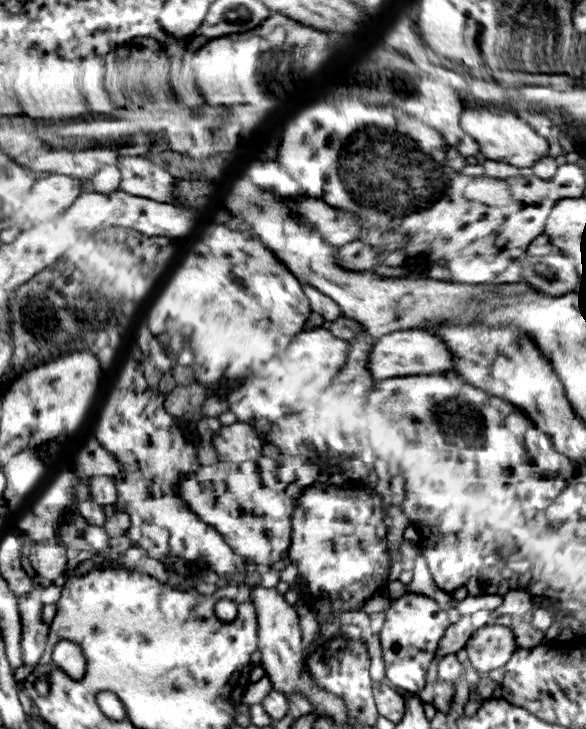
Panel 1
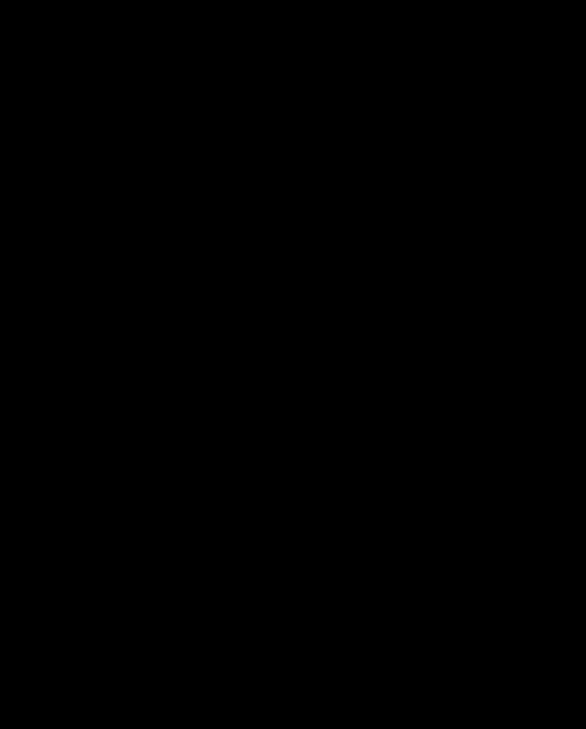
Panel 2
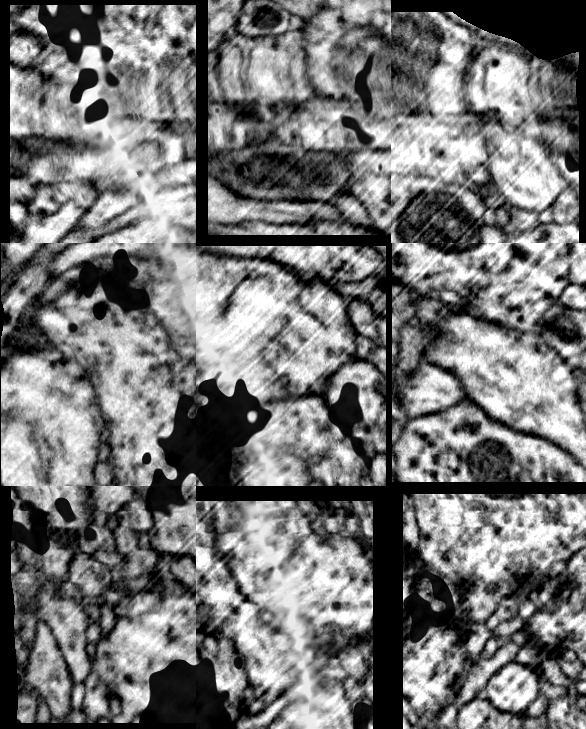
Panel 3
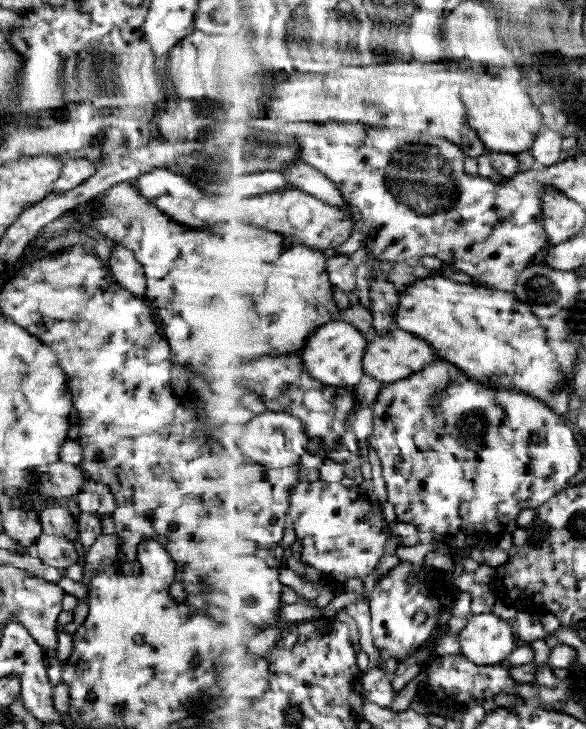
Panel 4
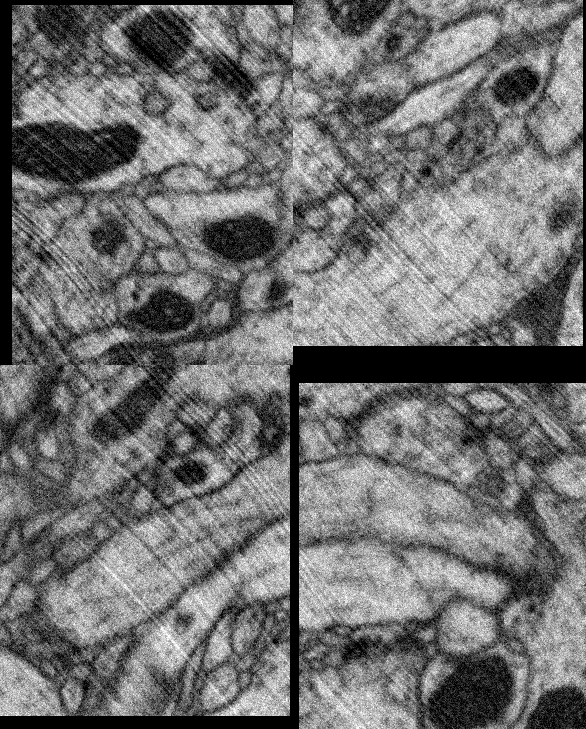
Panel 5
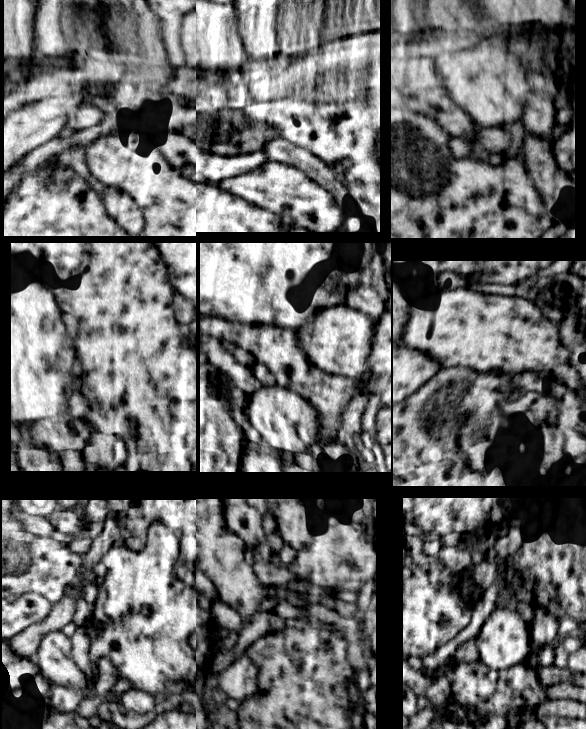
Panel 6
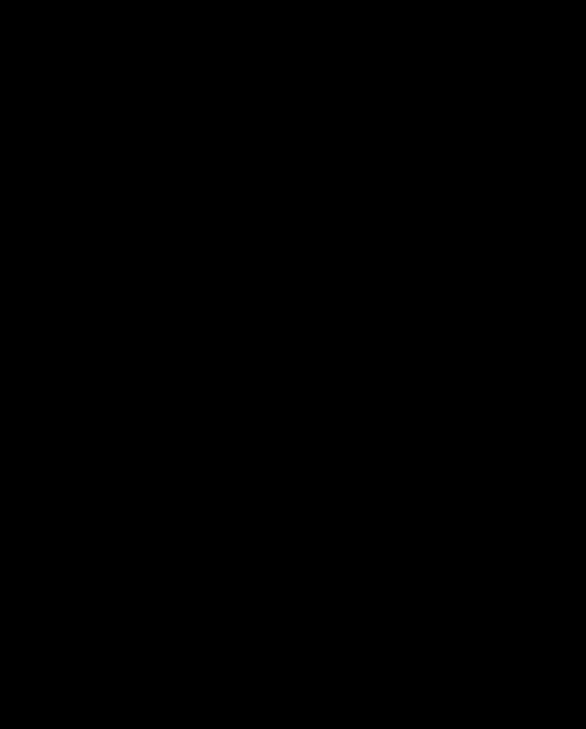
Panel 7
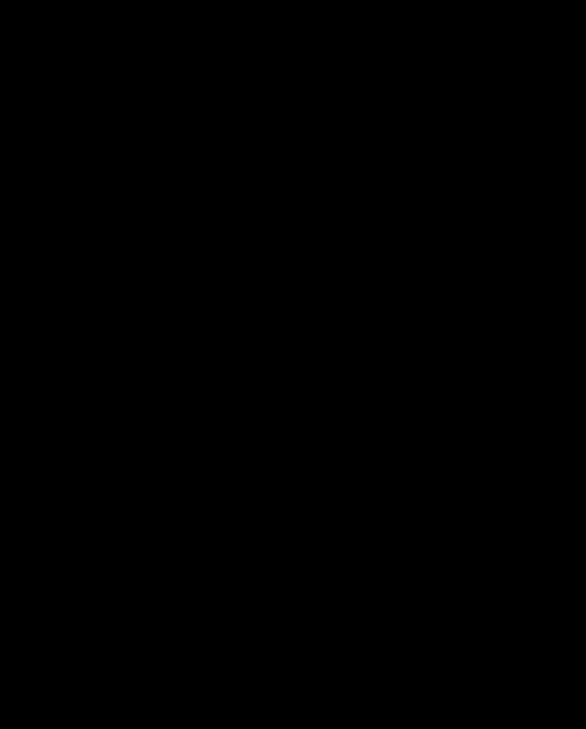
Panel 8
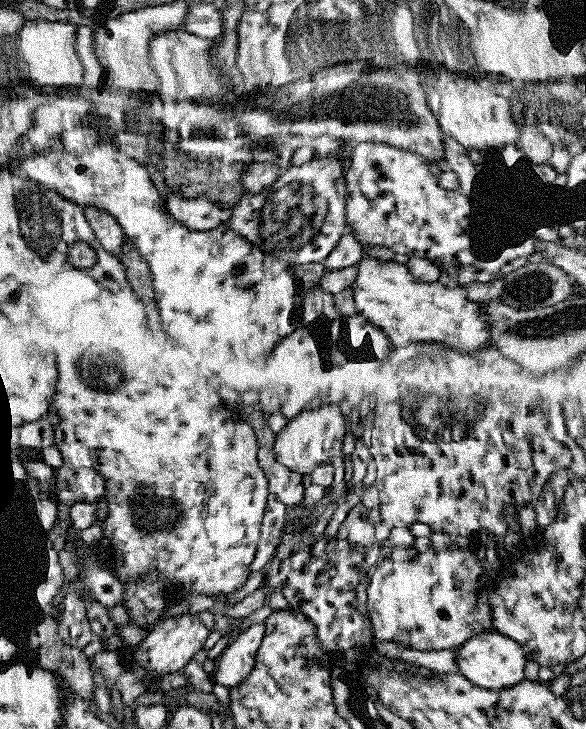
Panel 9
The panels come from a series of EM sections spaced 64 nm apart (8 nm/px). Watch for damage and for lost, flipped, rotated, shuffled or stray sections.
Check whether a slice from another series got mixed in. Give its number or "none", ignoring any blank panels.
5

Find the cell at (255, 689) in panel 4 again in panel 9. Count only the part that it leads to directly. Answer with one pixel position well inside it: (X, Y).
(236, 662)

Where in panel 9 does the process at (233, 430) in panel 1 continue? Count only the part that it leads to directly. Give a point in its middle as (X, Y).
(312, 438)

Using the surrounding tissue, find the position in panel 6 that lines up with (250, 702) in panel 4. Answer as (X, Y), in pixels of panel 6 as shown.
(243, 709)

